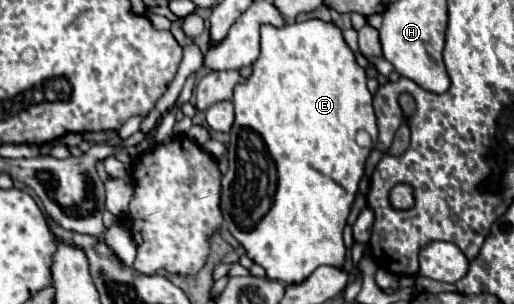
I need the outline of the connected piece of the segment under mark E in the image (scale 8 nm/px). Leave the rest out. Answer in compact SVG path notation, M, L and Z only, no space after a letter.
M309 18L299 24L283 24L283 26L261 26L261 54L251 66L251 76L235 86L235 122L231 128L231 140L227 144L229 150L229 172L223 176L223 192L221 192L221 210L225 218L225 226L229 232L241 242L241 246L247 250L247 256L261 264L267 270L267 276L273 280L283 282L285 286L293 282L303 282L317 266L329 264L329 266L343 266L345 260L345 244L343 244L343 226L347 222L351 204L355 200L355 192L359 186L359 180L363 176L365 160L371 152L371 148L361 148L355 142L355 136L359 130L369 132L371 140L377 140L377 120L373 112L373 96L367 90L367 74L357 64L355 52L347 46L343 32L333 22L323 22L317 18Z

